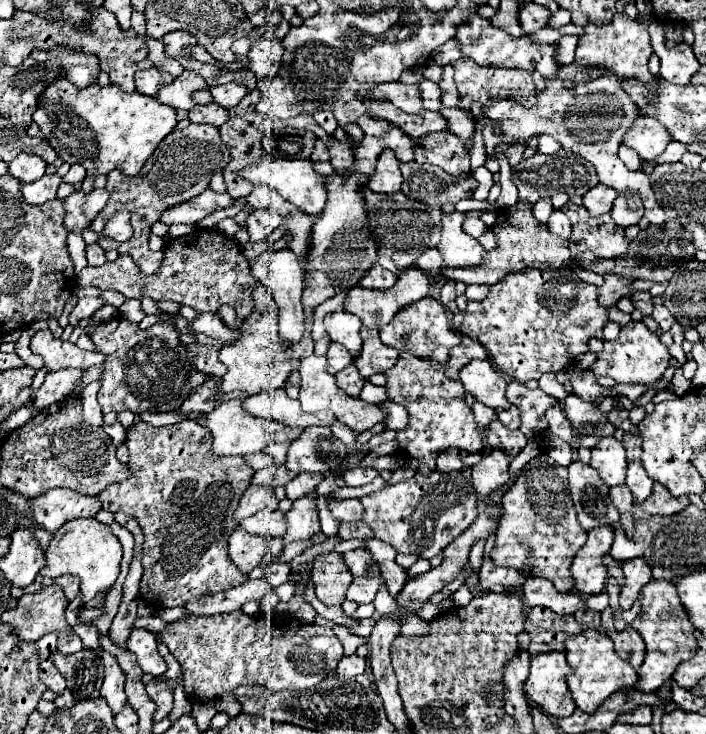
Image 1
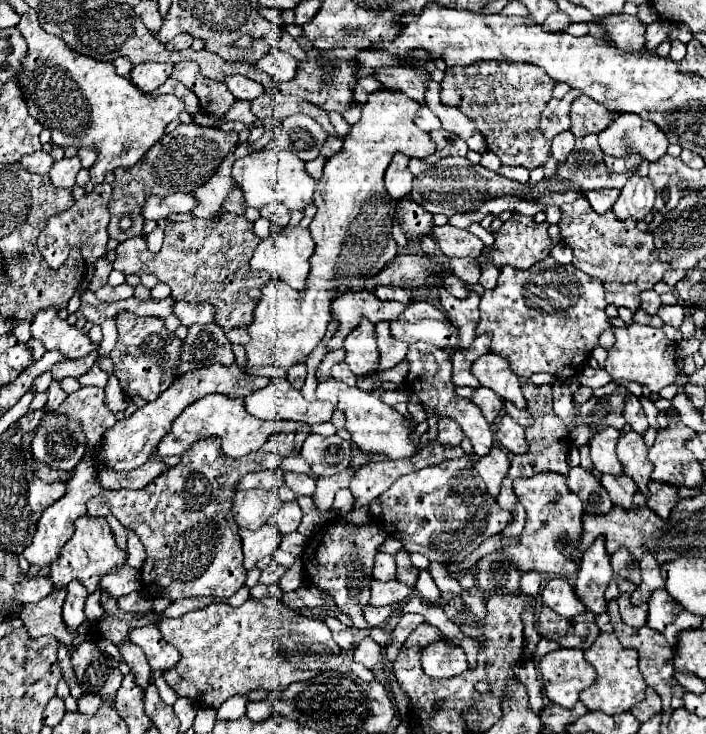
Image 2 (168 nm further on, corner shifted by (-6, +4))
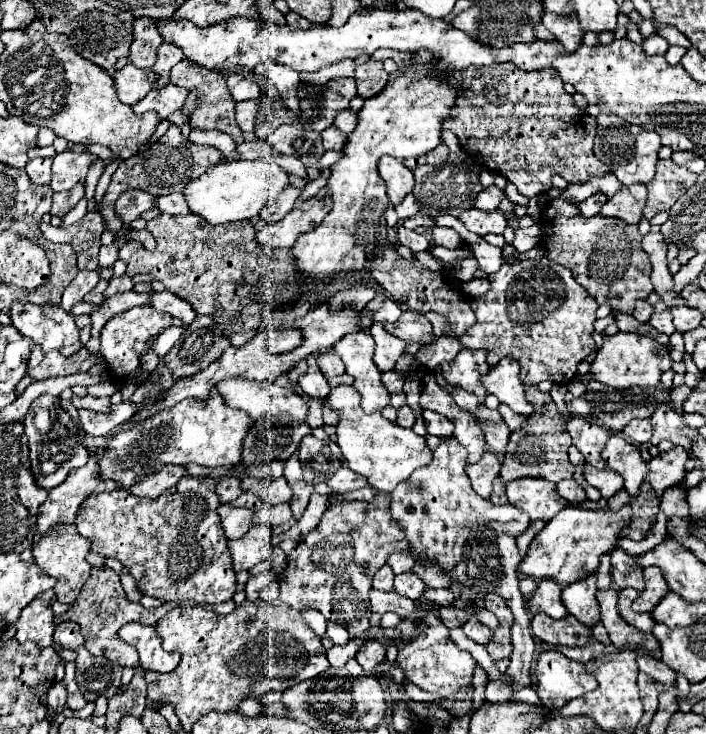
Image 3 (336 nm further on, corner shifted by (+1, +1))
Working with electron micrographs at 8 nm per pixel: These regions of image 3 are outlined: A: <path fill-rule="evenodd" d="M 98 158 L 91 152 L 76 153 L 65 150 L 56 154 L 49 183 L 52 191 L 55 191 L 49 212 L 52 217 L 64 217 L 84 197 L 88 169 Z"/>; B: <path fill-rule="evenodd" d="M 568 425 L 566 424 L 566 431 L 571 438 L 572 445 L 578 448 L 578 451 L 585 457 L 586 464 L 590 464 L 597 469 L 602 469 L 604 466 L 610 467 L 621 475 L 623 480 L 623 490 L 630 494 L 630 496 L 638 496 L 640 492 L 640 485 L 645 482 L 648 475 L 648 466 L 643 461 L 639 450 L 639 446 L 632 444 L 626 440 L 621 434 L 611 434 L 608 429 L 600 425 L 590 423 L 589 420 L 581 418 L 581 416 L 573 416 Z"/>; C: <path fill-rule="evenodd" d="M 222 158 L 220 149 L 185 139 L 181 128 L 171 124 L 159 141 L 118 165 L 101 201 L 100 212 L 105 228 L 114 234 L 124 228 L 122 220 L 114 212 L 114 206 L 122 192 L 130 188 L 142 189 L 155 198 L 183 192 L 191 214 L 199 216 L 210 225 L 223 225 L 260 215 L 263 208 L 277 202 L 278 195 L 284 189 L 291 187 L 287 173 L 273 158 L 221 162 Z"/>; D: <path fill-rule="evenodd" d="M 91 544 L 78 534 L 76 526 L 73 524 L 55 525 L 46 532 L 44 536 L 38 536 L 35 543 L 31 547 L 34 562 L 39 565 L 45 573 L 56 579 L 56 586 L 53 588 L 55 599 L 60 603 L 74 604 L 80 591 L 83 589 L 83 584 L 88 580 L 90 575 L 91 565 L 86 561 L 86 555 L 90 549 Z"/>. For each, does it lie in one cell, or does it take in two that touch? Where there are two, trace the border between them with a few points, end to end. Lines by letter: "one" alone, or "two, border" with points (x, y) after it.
A: two, border (83, 185), (77, 183), (68, 190), (55, 192)
B: two, border (611, 434), (600, 453), (606, 465)
C: two, border (220, 162), (212, 164), (196, 178), (193, 178), (184, 187), (183, 192)
D: one

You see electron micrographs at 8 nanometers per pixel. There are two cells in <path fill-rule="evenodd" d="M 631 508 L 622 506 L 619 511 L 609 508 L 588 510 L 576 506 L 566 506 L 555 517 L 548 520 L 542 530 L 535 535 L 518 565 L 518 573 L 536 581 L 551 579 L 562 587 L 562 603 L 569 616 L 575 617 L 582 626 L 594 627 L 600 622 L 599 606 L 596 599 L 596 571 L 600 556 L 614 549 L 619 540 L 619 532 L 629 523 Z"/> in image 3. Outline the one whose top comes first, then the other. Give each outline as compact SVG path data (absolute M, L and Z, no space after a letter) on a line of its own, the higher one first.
M566 506L555 517L548 520L542 530L535 535L518 565L518 573L536 581L551 579L559 585L570 585L583 580L585 576L596 574L600 556L614 549L619 540L619 532L629 523L631 508L622 506L619 511L609 508L588 510L576 506Z
M596 574L588 575L576 583L562 586L562 603L569 616L575 617L582 626L594 627L600 622L599 606L596 599Z

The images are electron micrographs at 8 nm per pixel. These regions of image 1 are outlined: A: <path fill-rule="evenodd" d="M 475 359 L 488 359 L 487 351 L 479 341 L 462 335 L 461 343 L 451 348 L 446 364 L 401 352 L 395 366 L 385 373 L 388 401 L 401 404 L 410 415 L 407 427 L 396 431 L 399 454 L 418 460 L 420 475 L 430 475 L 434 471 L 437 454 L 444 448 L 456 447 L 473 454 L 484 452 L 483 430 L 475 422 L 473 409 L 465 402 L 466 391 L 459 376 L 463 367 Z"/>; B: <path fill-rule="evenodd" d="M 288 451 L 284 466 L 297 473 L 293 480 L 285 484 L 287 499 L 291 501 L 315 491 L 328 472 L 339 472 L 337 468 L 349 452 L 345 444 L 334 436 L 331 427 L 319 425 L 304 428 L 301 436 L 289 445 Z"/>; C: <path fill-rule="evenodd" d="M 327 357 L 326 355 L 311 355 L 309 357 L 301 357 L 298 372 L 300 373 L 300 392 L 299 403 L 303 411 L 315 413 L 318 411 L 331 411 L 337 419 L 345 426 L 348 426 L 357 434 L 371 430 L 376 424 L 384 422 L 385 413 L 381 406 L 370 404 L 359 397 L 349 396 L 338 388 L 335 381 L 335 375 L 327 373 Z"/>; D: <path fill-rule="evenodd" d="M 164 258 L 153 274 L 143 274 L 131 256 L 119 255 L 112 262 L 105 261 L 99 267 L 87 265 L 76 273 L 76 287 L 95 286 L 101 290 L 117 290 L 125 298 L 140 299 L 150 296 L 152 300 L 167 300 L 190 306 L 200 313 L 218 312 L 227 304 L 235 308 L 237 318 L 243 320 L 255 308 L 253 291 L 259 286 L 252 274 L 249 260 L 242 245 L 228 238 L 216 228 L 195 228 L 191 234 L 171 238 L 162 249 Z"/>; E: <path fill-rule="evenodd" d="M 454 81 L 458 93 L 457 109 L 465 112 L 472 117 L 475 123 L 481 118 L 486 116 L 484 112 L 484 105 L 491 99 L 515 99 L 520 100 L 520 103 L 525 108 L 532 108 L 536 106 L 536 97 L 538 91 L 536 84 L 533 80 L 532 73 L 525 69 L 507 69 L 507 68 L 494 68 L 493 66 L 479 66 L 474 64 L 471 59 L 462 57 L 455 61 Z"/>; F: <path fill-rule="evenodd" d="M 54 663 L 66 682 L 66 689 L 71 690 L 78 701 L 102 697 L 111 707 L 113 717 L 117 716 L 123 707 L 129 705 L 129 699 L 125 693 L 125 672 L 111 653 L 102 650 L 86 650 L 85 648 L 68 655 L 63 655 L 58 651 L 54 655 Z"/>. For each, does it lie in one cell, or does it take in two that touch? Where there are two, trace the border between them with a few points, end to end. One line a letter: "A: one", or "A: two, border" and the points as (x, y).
A: two, border (444, 364), (444, 373), (451, 379), (459, 380)
B: two, border (297, 473), (303, 471), (318, 472), (324, 476)
C: one
D: one
E: one
F: two, border (98, 651), (97, 655), (103, 667), (100, 696)

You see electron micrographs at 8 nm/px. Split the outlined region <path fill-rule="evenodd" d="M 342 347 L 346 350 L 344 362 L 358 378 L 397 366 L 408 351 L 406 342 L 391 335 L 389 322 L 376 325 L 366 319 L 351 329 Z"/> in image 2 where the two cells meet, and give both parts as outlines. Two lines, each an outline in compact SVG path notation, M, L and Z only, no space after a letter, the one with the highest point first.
M360 320L357 327L345 336L342 347L346 354L344 362L358 378L378 372L378 347L376 344L376 324L370 320Z
M378 322L375 332L378 347L378 371L389 370L403 362L408 351L408 344L391 335L390 323Z

